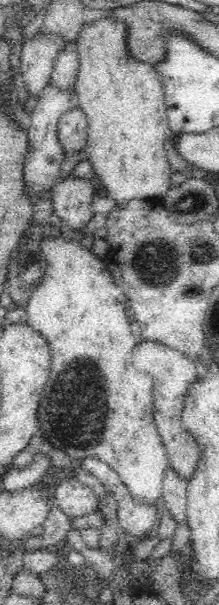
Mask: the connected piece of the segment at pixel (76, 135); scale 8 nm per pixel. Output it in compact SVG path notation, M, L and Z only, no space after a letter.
M78 105L70 108L59 119L58 137L65 153L76 153L86 148L88 120Z

